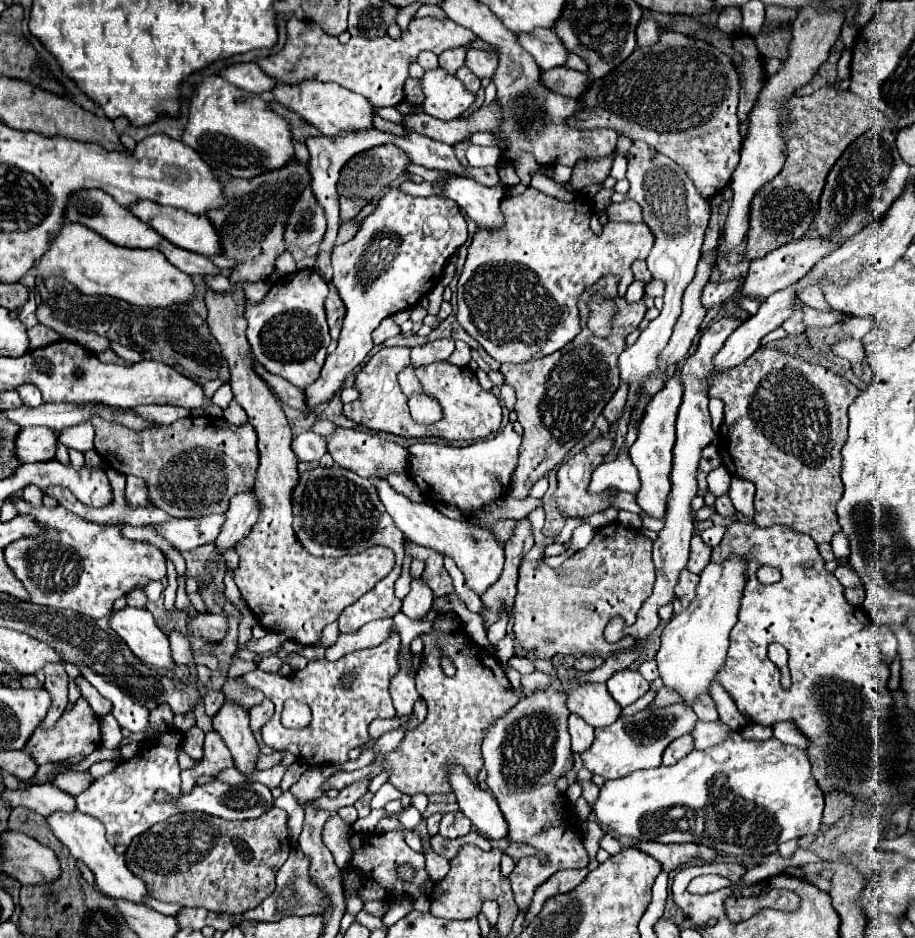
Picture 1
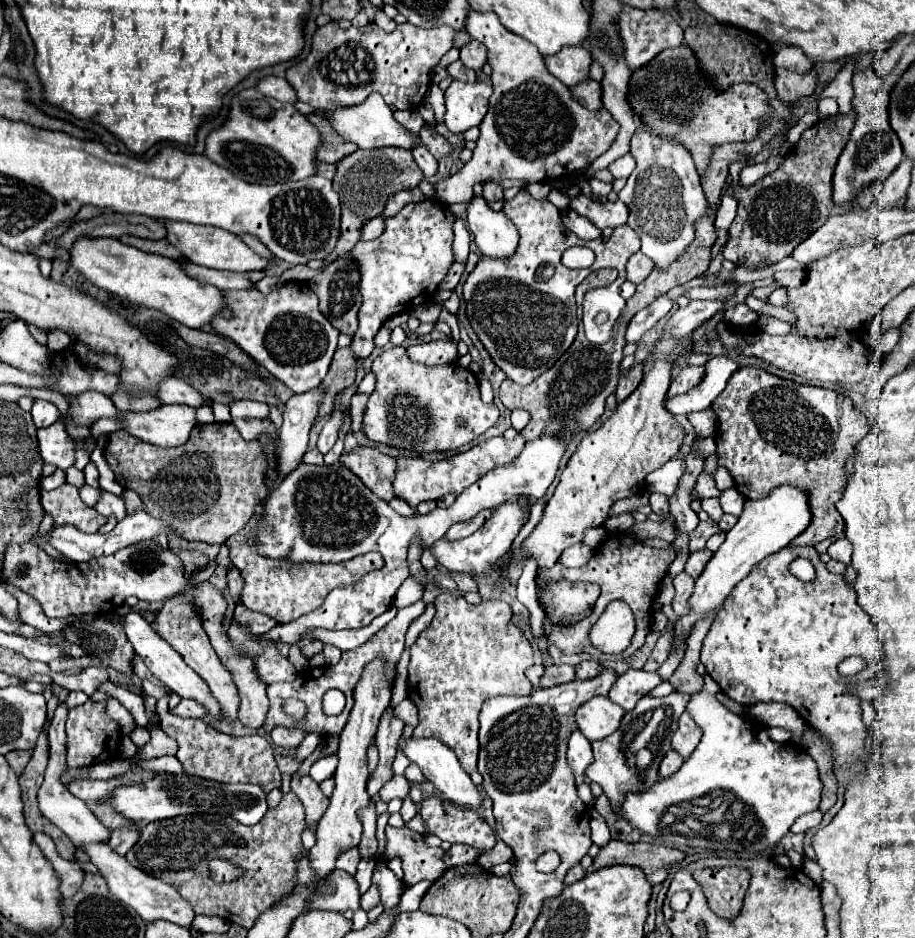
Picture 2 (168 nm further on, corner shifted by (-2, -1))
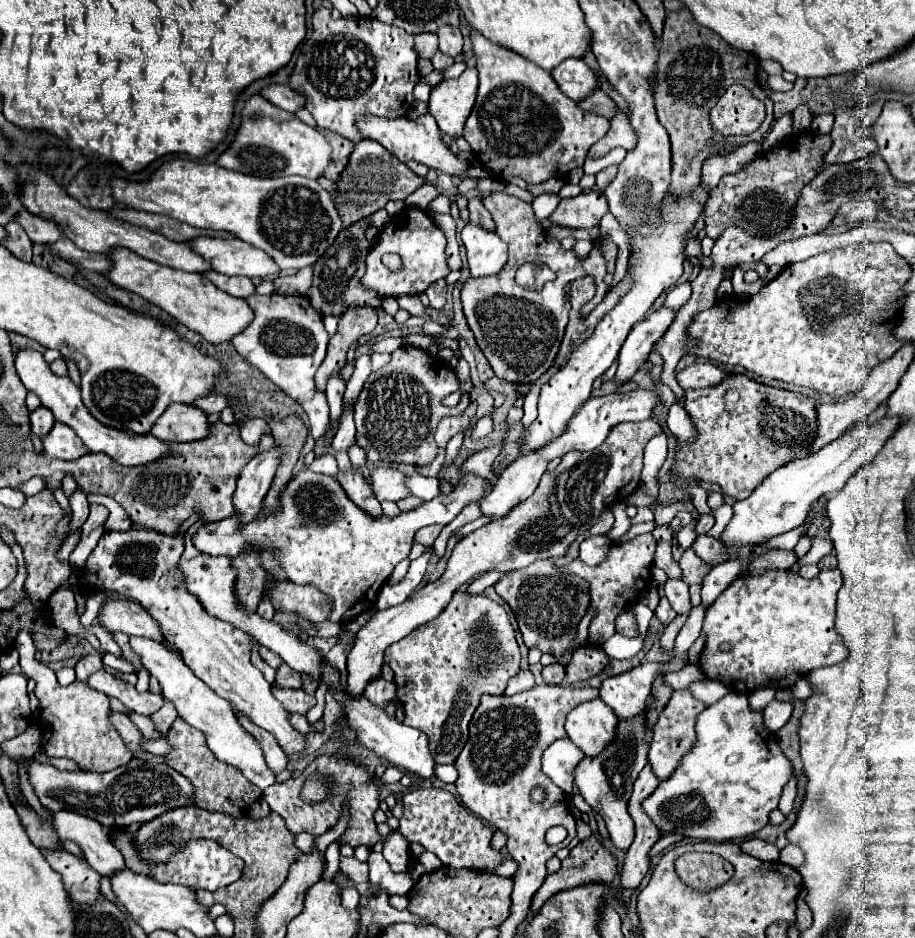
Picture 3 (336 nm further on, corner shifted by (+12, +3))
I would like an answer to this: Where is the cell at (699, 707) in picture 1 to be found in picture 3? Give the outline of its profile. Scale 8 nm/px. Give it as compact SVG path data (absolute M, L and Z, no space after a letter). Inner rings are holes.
M727 693L715 705L707 707L697 719L697 743L689 755L681 761L681 767L665 781L659 783L653 795L645 799L645 813L651 815L653 823L661 827L661 833L681 831L687 837L703 841L741 841L769 823L769 813L777 809L781 789L793 773L791 761L783 755L775 735L765 727L763 713L751 711L747 695Z

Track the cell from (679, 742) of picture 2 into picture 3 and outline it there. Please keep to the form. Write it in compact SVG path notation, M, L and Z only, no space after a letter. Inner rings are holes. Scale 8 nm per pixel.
M681 689L681 691L673 691L669 705L665 707L665 711L661 713L657 727L653 727L653 743L649 747L649 765L655 773L655 777L659 781L665 781L673 775L673 771L679 767L681 759L693 749L693 743L697 741L697 733L695 733L695 723L697 723L697 715L701 711L705 711L707 705L701 703L699 699L695 699L691 695L689 689Z

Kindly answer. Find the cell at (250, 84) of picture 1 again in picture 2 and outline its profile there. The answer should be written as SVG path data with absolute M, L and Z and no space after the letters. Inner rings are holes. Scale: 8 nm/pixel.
M269 75L269 77L261 77L257 83L255 83L255 89L267 97L273 97L273 99L279 99L283 103L295 103L297 97L295 97L295 91L293 87L281 79L281 77L275 77L275 75Z

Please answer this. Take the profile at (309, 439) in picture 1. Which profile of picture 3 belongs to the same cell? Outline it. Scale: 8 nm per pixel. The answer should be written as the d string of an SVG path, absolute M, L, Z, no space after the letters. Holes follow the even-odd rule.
M251 295L249 307L255 313L253 323L233 337L235 351L257 367L267 379L281 387L291 399L295 399L309 417L311 435L317 439L329 427L329 405L324 392L315 387L315 371L319 369L327 353L327 331L321 315L313 309L307 297L301 295Z

